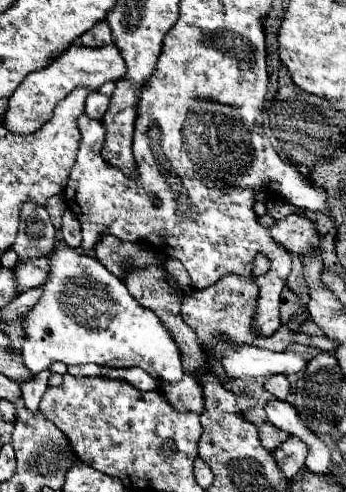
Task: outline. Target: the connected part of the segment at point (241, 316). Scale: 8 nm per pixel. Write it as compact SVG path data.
M228 274L204 290L190 290L184 294L182 318L196 332L198 342L202 344L202 352L206 356L206 362L210 366L208 370L214 372L220 382L226 382L228 376L226 376L220 360L216 356L212 356L212 340L214 338L228 338L236 346L258 346L258 348L272 350L272 352L282 352L282 350L288 350L290 344L304 344L306 342L304 334L294 334L288 330L287 326L282 325L278 332L274 332L268 338L254 334L252 320L256 314L256 302L258 302L256 282L252 278L242 278L236 274Z

